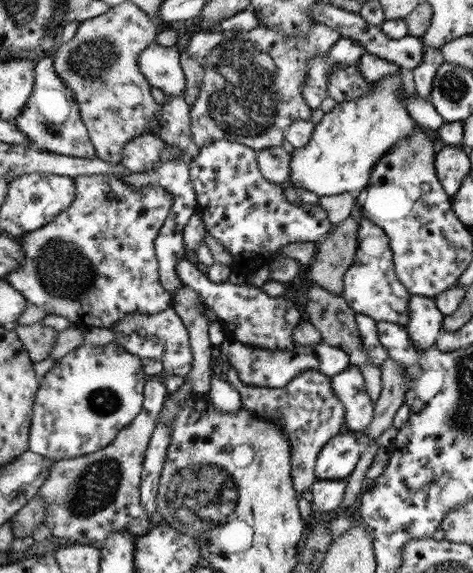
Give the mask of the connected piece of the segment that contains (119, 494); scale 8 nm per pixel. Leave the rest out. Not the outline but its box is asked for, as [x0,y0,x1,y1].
[37,377,169,546]

